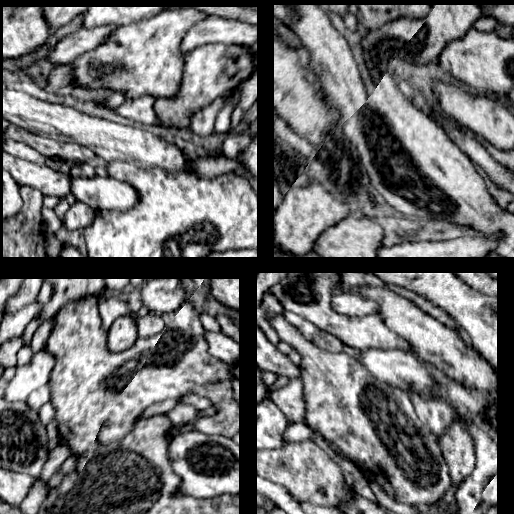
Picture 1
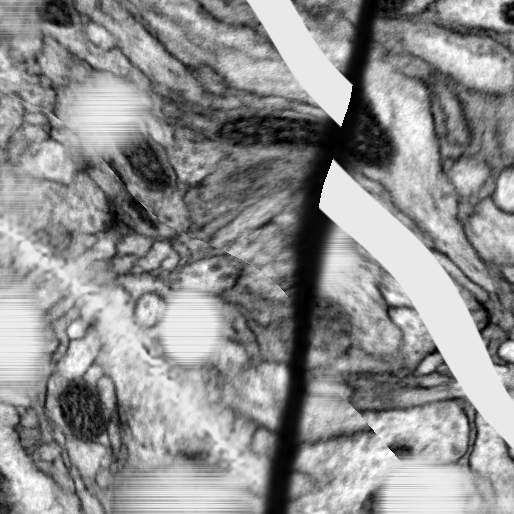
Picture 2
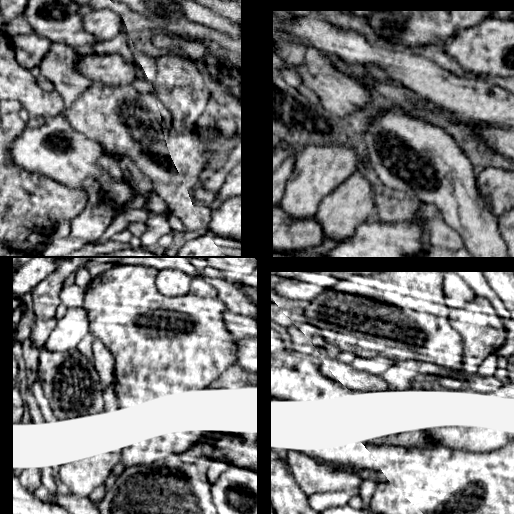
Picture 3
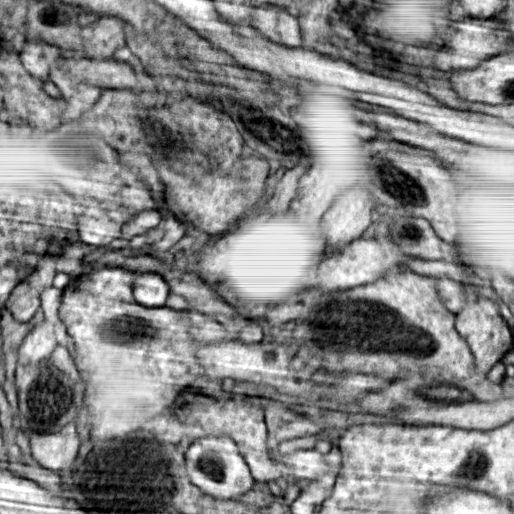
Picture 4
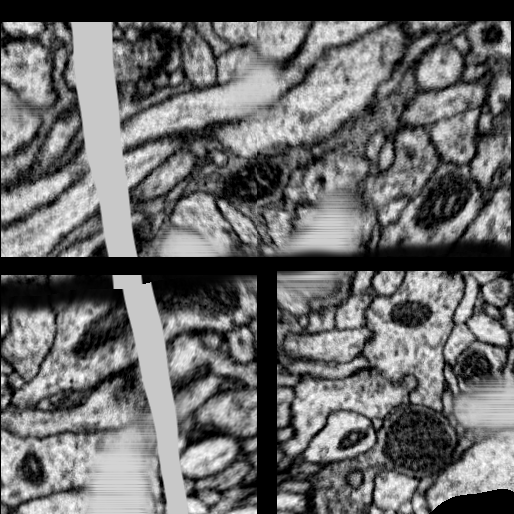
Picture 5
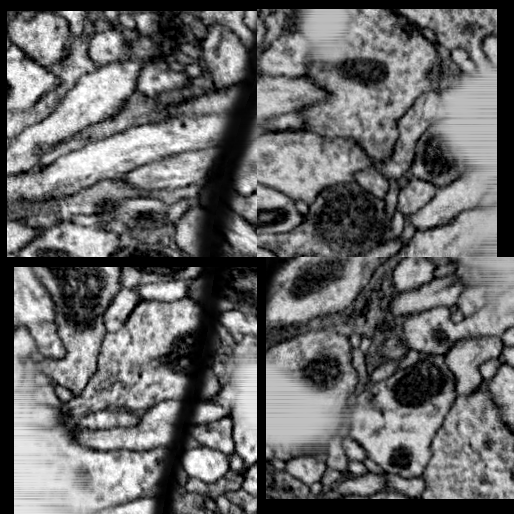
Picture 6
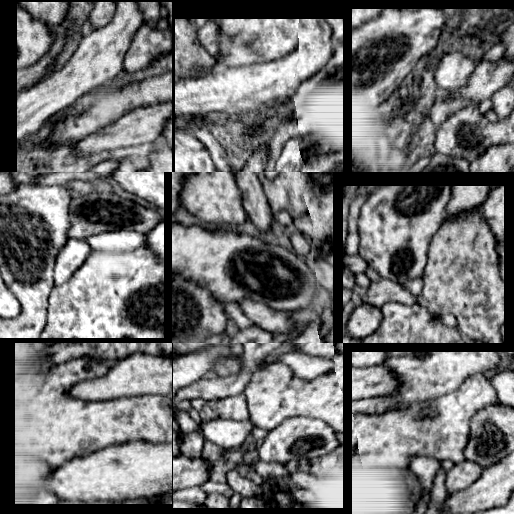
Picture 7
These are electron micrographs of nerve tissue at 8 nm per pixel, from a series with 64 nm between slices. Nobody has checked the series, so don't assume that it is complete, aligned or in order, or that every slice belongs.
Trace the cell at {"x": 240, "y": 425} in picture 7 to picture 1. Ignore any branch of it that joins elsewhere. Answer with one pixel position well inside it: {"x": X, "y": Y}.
{"x": 102, "y": 192}

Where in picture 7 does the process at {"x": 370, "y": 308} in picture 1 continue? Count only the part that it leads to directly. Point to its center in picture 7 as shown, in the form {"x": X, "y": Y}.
{"x": 452, "y": 73}

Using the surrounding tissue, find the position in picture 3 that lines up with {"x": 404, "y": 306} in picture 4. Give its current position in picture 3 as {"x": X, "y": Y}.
{"x": 401, "y": 299}

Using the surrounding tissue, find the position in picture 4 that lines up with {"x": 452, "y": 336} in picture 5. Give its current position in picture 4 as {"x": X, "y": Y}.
{"x": 68, "y": 360}

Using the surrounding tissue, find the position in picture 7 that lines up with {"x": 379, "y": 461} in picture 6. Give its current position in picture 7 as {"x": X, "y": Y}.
{"x": 385, "y": 271}

